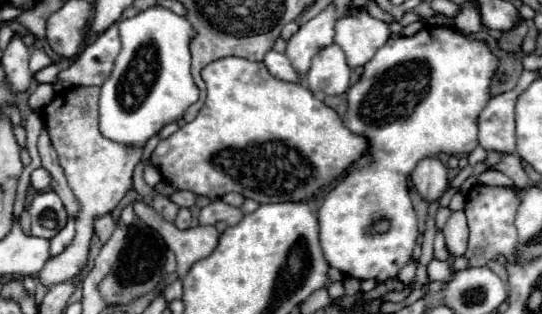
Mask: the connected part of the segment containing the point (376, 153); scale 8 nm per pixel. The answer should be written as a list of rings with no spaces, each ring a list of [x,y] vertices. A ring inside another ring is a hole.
[[[423,27],[423,29],[419,29],[411,37],[391,37],[375,53],[375,57],[365,65],[365,71],[363,71],[361,79],[347,91],[349,109],[347,109],[347,115],[345,115],[345,125],[353,133],[369,137],[369,141],[371,141],[369,155],[363,157],[363,159],[359,159],[359,163],[355,163],[347,171],[347,175],[335,185],[335,189],[325,197],[323,205],[319,207],[319,241],[321,241],[321,249],[325,253],[325,259],[329,261],[331,267],[339,269],[343,275],[357,277],[357,279],[377,279],[377,281],[383,281],[383,279],[389,279],[389,277],[397,277],[397,271],[411,259],[413,247],[415,247],[417,237],[419,237],[417,215],[413,211],[411,197],[407,195],[407,177],[411,175],[411,171],[415,169],[415,165],[421,159],[425,159],[425,157],[437,157],[441,153],[447,153],[447,155],[469,155],[477,147],[477,117],[479,117],[479,113],[485,109],[485,105],[491,99],[491,93],[489,93],[491,91],[491,79],[493,79],[493,75],[497,75],[497,69],[499,69],[499,59],[491,53],[491,49],[487,47],[485,41],[479,41],[479,39],[473,39],[473,37],[465,37],[465,35],[461,35],[453,27]],[[377,217],[387,217],[391,221],[391,227],[389,227],[389,231],[385,235],[369,235],[367,233],[369,223],[373,219],[377,219]]]

